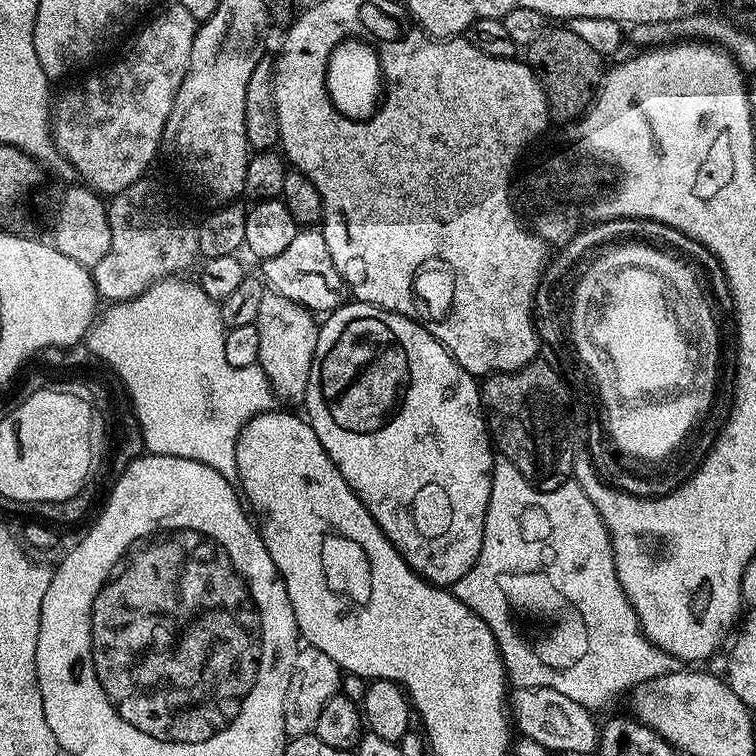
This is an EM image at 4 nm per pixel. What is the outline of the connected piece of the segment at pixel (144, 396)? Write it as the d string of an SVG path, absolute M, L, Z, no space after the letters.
M169 278L167 280L158 280L152 284L140 296L135 296L132 300L116 302L111 305L108 313L101 315L88 330L86 343L93 357L97 361L105 360L110 367L116 371L116 380L123 385L124 390L129 392L129 401L131 411L134 413L135 423L140 424L140 432L144 435L144 444L149 453L153 456L177 456L178 458L190 458L194 462L202 462L210 466L210 470L218 470L222 478L230 481L236 480L236 443L240 437L240 432L250 418L254 418L263 412L273 411L274 393L271 382L267 374L260 367L259 363L250 366L235 368L226 362L226 350L224 349L224 333L226 331L222 318L220 317L220 306L217 301L210 300L205 292L200 288L199 283L192 284L188 278Z

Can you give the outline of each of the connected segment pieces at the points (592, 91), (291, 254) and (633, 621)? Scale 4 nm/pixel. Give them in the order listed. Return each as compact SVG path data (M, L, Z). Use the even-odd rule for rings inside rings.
M568 26L545 27L544 32L534 38L534 42L526 45L526 52L526 63L538 78L544 96L548 99L549 117L555 123L557 120L557 125L563 126L585 115L606 79L605 57L600 56L597 50Z
M308 226L303 230L298 230L294 234L294 239L282 254L274 258L263 261L262 279L271 291L288 298L290 302L298 303L308 309L313 314L327 314L335 308L340 308L349 299L350 293L347 284L345 284L342 274L338 274L338 266L334 266L334 258L330 258L330 249L326 247L326 238L323 231L315 227Z
M497 455L492 462L492 489L486 510L482 550L478 554L478 562L474 562L471 570L455 584L454 591L457 598L468 609L477 612L482 618L482 622L486 622L486 626L490 626L504 659L504 671L507 672L509 681L516 688L558 690L558 694L566 694L566 698L574 698L574 702L586 706L589 710L597 710L596 708L604 708L607 704L614 703L619 698L620 692L626 691L625 693L627 693L629 690L635 690L640 685L673 671L674 658L671 654L650 643L646 634L640 629L634 606L628 601L618 582L616 563L612 552L612 537L608 535L608 528L602 522L594 502L590 502L590 498L586 498L584 487L578 482L572 481L566 488L559 487L558 490L544 491L530 483L514 466L514 462L510 462L505 456Z

